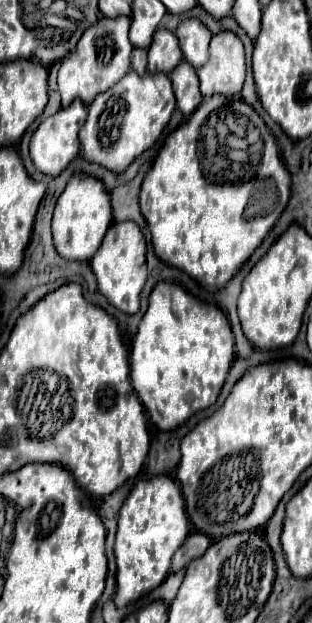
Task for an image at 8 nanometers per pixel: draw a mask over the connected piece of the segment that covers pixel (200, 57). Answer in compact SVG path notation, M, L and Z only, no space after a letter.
M186 19L178 27L176 37L180 41L184 61L188 61L194 69L202 67L208 61L208 43L212 35L198 19Z

